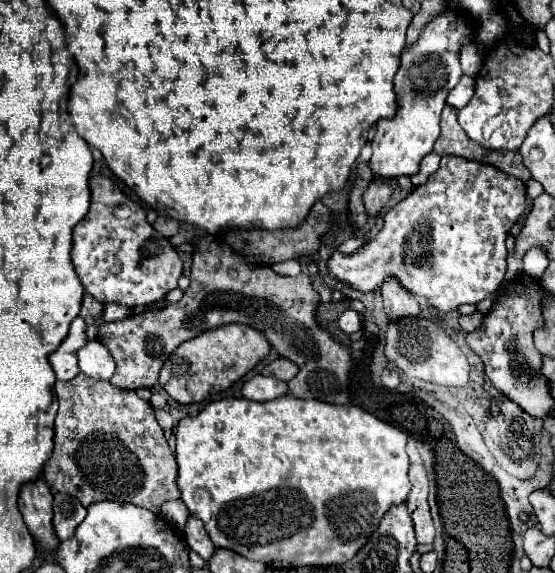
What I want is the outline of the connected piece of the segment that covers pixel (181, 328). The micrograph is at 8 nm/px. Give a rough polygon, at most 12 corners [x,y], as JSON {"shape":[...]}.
{"shape":[[193,242],[179,302],[99,328],[109,382],[153,388],[179,344],[241,322],[299,366],[295,398],[349,404],[351,352],[305,272]]}

